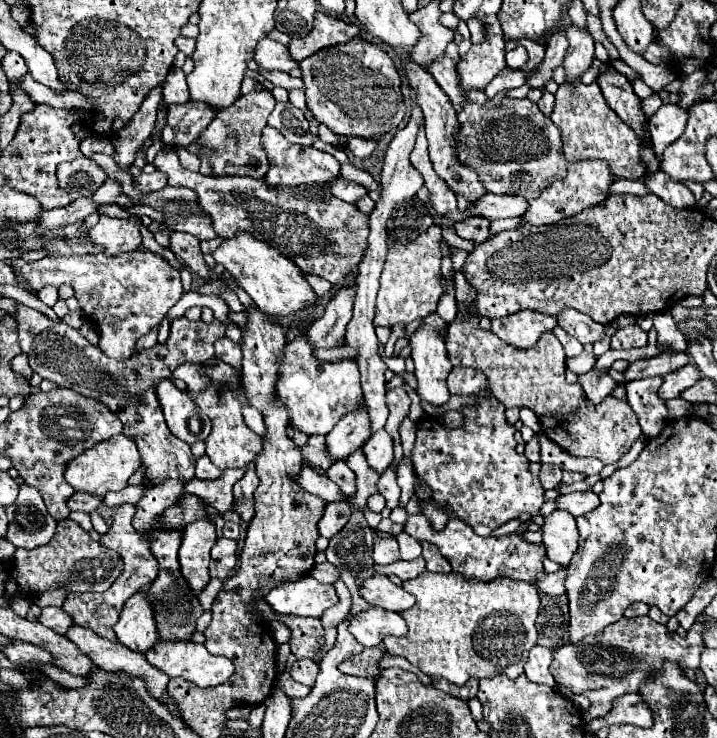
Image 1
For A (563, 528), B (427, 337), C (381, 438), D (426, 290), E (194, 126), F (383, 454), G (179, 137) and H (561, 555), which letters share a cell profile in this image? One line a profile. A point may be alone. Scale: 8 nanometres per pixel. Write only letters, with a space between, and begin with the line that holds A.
A H
B
C F
D
E G

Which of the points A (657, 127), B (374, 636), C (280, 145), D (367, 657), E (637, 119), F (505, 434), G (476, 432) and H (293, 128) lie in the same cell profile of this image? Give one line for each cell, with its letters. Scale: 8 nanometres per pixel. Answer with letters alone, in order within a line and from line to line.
A
B
C
D
E
F G
H

